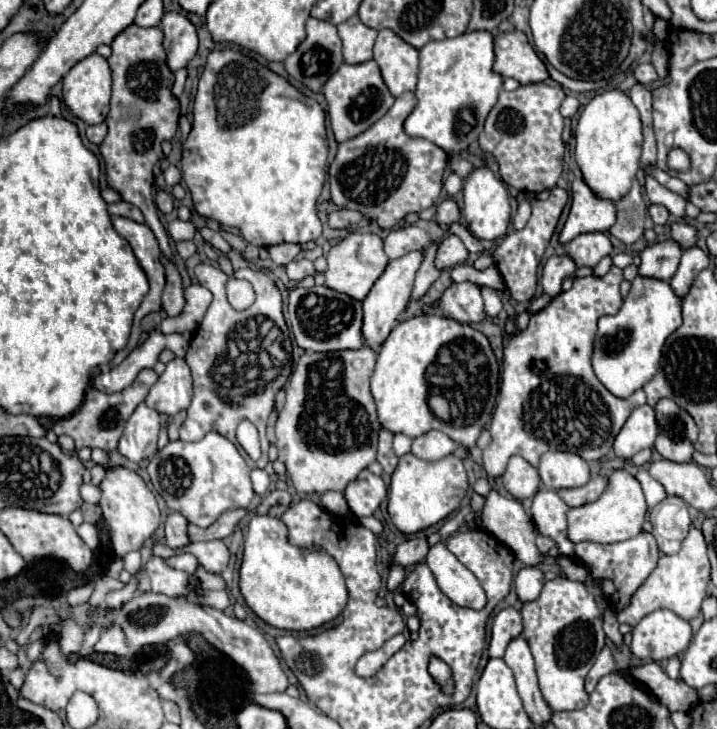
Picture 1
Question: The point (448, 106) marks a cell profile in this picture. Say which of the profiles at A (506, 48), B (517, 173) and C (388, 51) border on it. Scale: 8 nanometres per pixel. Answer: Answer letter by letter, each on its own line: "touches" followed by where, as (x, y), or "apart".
A: touches (494, 58)
B: touches (488, 114)
C: touches (418, 70)

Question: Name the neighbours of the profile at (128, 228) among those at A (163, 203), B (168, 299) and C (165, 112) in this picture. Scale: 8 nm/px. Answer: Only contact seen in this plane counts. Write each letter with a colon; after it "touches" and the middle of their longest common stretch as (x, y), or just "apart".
A: apart
B: touches (164, 284)
C: touches (155, 237)

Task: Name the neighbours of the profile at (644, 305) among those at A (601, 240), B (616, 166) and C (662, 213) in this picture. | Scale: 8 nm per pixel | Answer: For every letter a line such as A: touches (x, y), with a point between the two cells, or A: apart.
A: apart
B: apart
C: apart

